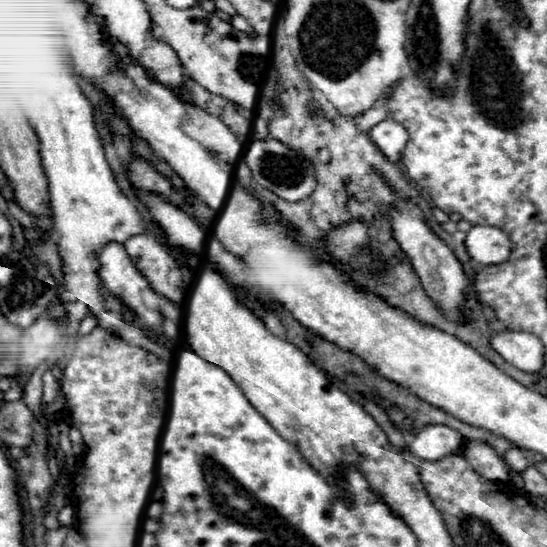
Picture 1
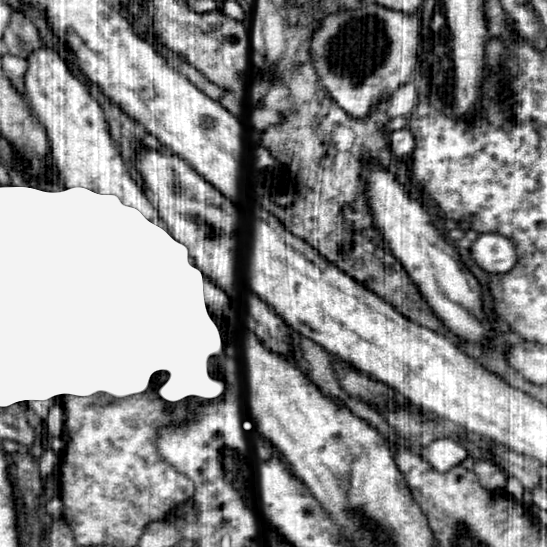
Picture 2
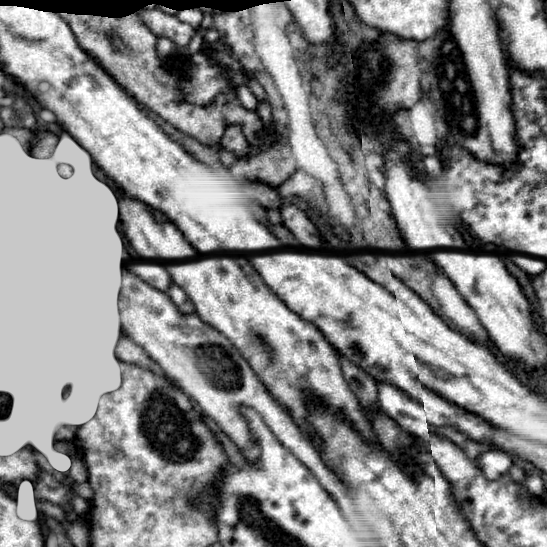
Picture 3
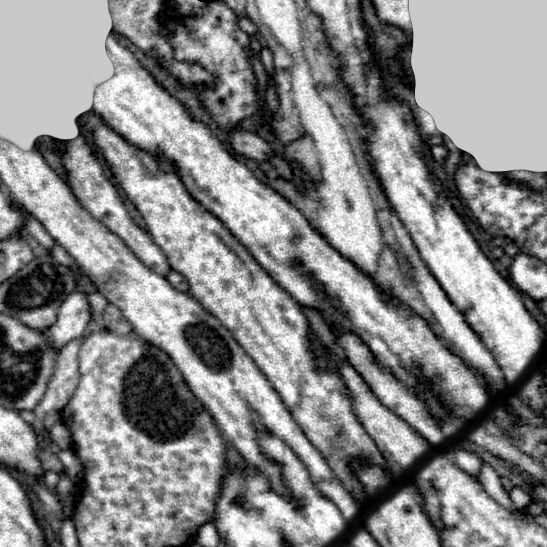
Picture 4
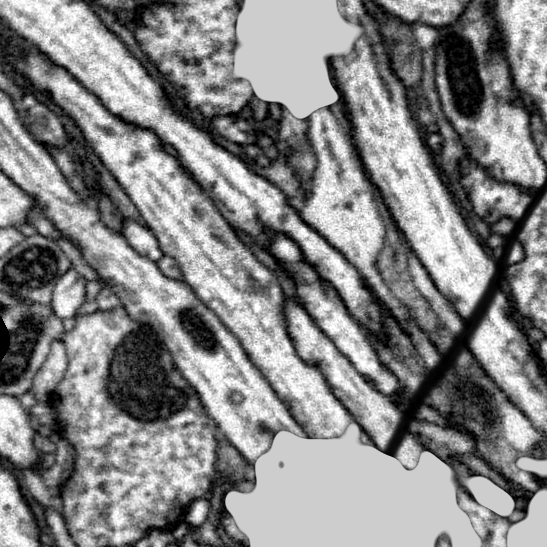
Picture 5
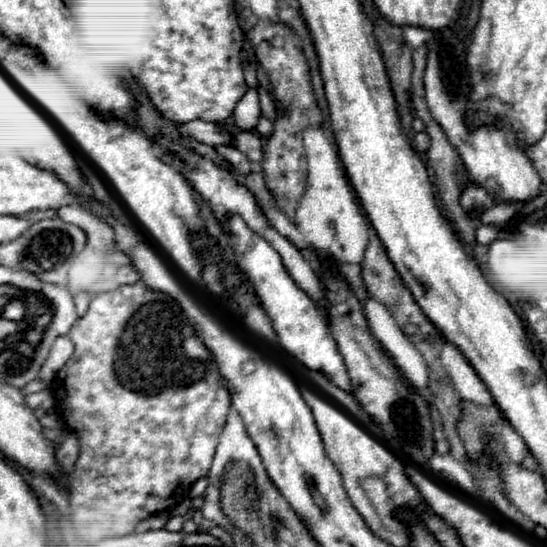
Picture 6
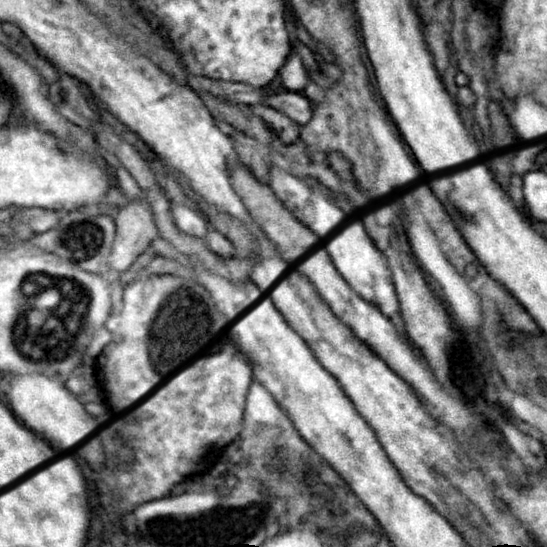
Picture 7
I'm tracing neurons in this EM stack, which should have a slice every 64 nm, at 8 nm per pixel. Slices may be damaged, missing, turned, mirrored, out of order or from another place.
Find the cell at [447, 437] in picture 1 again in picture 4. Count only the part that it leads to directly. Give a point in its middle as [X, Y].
[469, 462]

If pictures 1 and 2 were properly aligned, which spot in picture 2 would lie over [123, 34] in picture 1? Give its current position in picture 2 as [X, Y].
[140, 36]

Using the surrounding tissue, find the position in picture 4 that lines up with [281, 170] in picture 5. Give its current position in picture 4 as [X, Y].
[287, 183]

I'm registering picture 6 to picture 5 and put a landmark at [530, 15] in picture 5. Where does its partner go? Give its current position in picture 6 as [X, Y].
[515, 10]

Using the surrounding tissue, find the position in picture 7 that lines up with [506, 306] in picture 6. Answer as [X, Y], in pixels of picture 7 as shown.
[543, 236]

